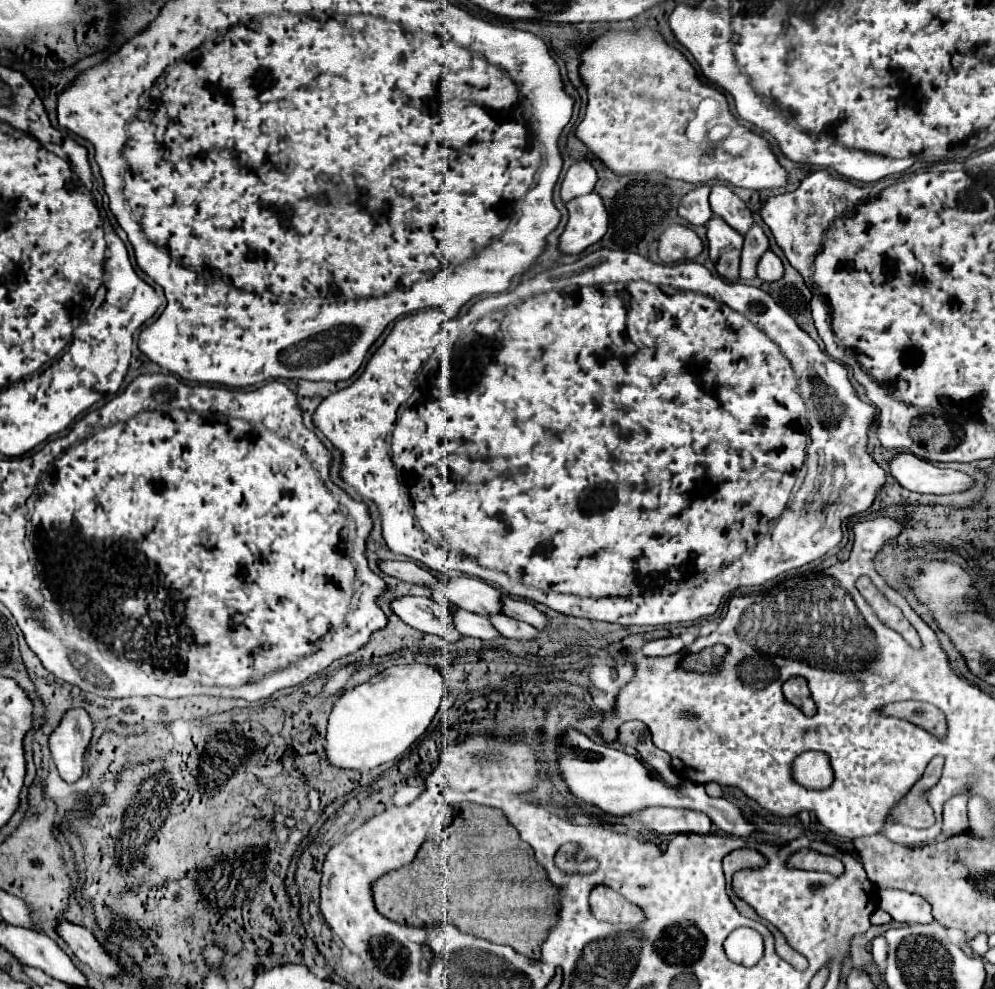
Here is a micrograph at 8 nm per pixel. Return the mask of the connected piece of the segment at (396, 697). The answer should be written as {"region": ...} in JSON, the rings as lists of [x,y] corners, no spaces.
{"region":[[[428,663],[394,665],[346,691],[328,717],[326,753],[342,769],[374,769],[410,749],[426,733],[444,699],[446,685],[438,667]]]}

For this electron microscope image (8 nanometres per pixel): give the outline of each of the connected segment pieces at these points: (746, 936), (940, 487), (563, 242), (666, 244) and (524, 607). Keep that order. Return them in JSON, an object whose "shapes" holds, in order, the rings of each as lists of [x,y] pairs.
{"shapes":[[[[740,927],[740,929],[736,929],[736,931],[732,931],[732,933],[728,935],[728,939],[724,941],[724,951],[726,951],[726,955],[728,955],[734,963],[752,967],[752,965],[756,965],[763,956],[763,937],[754,929]]],[[[896,453],[890,461],[890,475],[906,489],[916,493],[956,493],[964,491],[972,485],[972,479],[960,471],[940,469],[932,463],[912,455],[912,453]]],[[[596,191],[568,201],[566,209],[570,219],[560,237],[560,251],[566,255],[578,255],[602,239],[608,227],[608,211]]],[[[678,223],[666,227],[666,231],[658,237],[658,257],[662,263],[692,261],[702,253],[702,247],[700,237],[690,227]]],[[[502,595],[502,613],[506,617],[514,617],[514,619],[522,619],[526,623],[530,623],[532,627],[544,627],[548,623],[548,619],[544,617],[544,613],[540,613],[536,607],[532,607],[528,601],[524,599],[512,599],[508,595]]]]}

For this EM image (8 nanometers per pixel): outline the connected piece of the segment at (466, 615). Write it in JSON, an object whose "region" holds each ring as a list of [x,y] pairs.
{"region":[[[454,609],[452,611],[452,619],[454,619],[454,627],[458,627],[458,631],[462,635],[478,637],[478,639],[494,639],[494,637],[500,637],[500,633],[492,627],[492,623],[488,621],[486,615],[478,615],[478,613]]]}

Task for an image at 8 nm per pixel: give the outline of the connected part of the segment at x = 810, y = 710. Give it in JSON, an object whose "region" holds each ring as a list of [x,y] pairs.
{"region":[[[790,677],[782,685],[782,691],[784,691],[784,697],[790,703],[794,703],[798,709],[802,709],[806,715],[814,715],[816,713],[816,705],[814,705],[814,701],[810,697],[806,679],[802,679],[802,677]]]}

